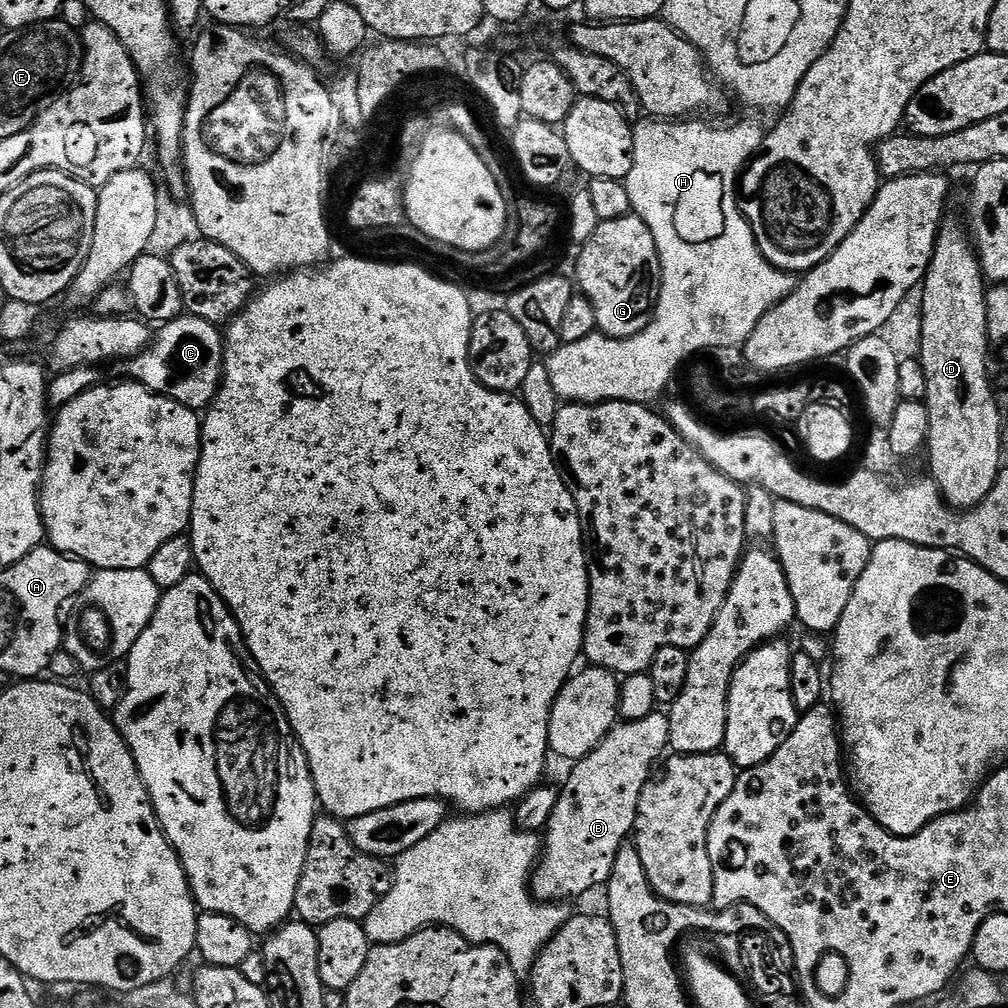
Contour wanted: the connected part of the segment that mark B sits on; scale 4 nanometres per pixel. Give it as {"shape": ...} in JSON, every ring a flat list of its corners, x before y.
{"shape":[[657,710,651,712,646,718,641,720,626,720,617,723,612,732,602,741,592,753,586,754,582,759,575,761,571,765,572,773,568,776,568,781,565,782,564,788,559,789,560,798,554,806,554,814,550,814,550,822,546,829,546,837,542,842,542,855,537,863,535,870,532,872,532,883,530,885,533,896,537,900,545,902,568,902,571,896,584,896,587,892,592,892,595,888,603,889,607,885,610,878,610,870,614,870,614,858,618,858,618,850,624,843,633,835,636,827,636,815,638,814,638,806,640,805,640,795,642,790,653,779,652,763,659,758,665,751,669,751,670,745,668,735,670,734,670,722,667,715,663,711]]}

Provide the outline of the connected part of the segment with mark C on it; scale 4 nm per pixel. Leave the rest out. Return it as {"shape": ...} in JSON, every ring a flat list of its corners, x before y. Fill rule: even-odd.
{"shape":[[181,314,177,320,159,325,154,342,149,344,148,349,142,355,131,361,127,368,129,374,132,375,129,377,143,384,150,391,193,410,207,409,216,398,216,392,220,389,220,382,224,374,224,338,221,329,202,318]]}

